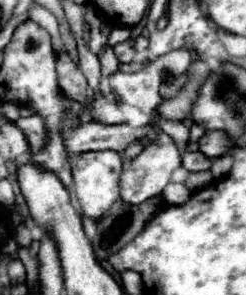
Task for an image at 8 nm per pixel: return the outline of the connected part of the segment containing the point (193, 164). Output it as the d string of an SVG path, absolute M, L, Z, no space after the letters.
M183 151L183 167L187 171L205 171L211 167L211 161L207 157L201 157L201 153L191 153L191 151Z

